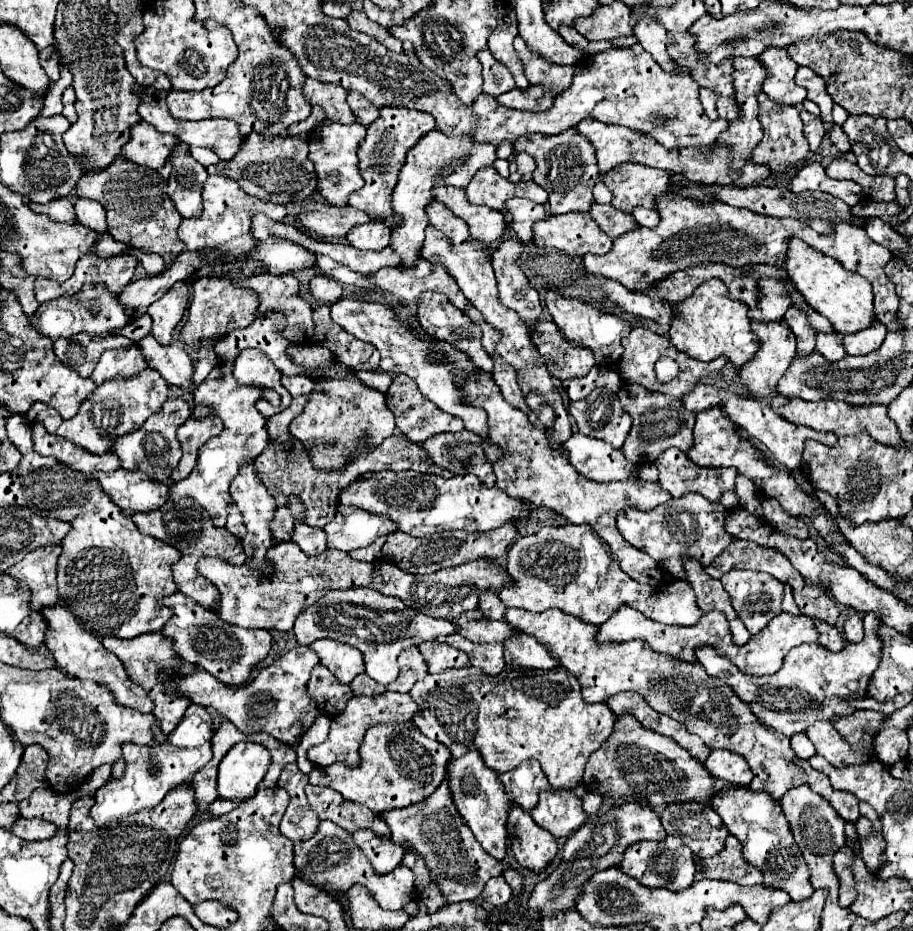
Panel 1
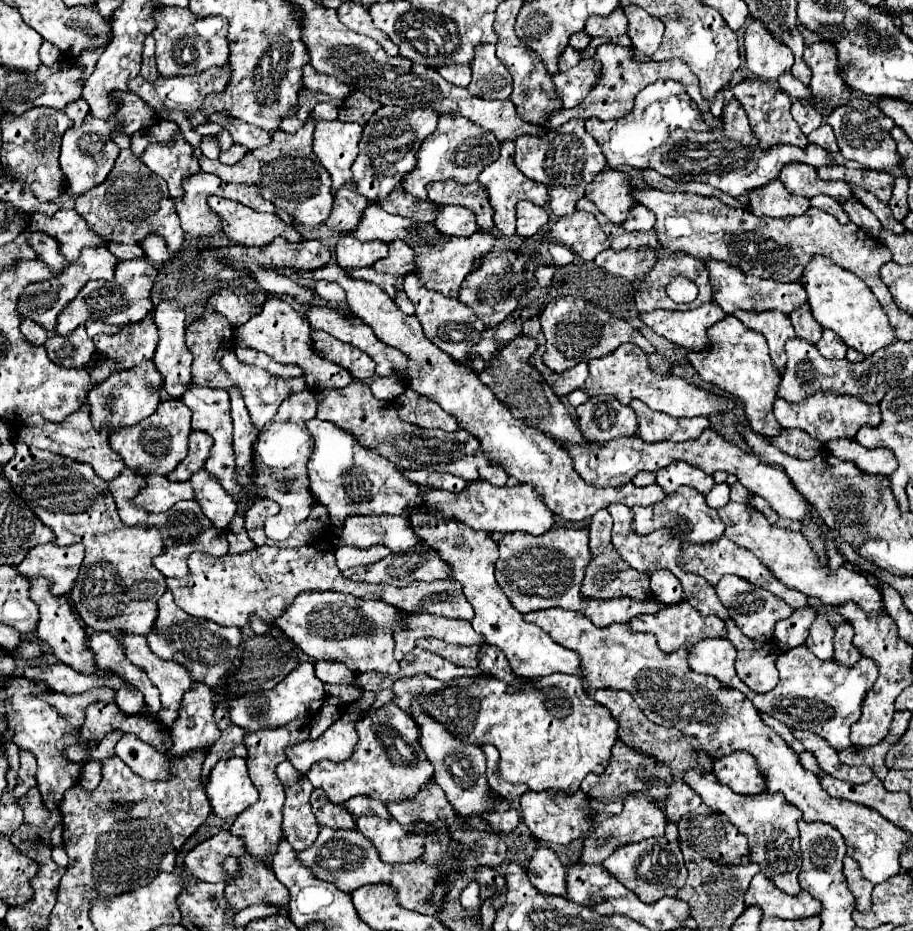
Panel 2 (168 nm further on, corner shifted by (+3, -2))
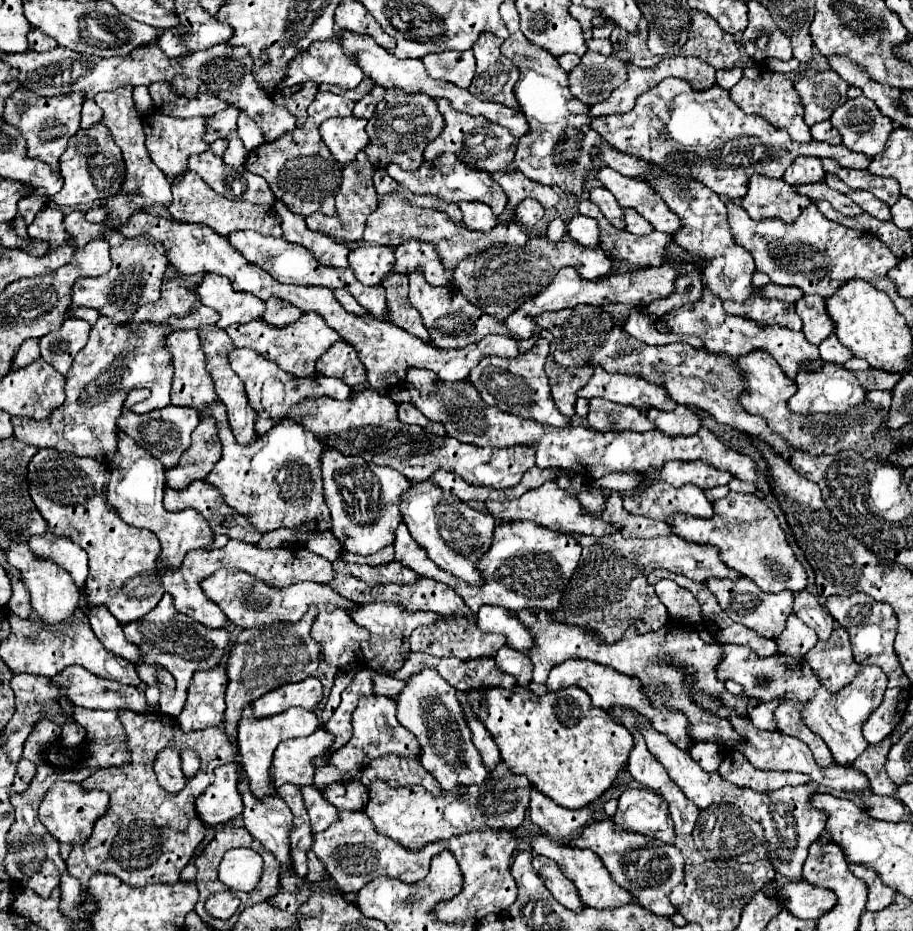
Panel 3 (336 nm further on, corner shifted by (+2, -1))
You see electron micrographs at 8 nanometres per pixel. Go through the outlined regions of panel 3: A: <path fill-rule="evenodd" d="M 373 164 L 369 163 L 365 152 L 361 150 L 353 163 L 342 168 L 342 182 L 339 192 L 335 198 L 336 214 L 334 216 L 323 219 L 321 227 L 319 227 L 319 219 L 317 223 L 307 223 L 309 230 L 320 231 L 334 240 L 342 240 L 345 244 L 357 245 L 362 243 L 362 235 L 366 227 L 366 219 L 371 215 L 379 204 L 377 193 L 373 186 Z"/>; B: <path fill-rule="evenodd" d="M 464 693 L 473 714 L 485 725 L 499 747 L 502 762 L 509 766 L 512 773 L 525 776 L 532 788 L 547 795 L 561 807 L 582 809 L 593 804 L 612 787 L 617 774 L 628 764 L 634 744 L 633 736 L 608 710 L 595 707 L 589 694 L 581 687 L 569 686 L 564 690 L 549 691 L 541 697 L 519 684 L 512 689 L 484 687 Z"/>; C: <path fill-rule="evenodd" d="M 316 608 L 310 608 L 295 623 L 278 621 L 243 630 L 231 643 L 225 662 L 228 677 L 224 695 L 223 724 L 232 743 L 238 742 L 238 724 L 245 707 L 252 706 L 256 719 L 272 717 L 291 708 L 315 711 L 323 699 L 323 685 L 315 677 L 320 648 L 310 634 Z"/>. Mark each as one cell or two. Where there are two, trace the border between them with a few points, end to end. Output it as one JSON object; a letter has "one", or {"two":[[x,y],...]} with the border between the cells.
{"A":"one","B":"one","C":{"two":[[314,675],[268,690],[257,698],[252,705]]}}

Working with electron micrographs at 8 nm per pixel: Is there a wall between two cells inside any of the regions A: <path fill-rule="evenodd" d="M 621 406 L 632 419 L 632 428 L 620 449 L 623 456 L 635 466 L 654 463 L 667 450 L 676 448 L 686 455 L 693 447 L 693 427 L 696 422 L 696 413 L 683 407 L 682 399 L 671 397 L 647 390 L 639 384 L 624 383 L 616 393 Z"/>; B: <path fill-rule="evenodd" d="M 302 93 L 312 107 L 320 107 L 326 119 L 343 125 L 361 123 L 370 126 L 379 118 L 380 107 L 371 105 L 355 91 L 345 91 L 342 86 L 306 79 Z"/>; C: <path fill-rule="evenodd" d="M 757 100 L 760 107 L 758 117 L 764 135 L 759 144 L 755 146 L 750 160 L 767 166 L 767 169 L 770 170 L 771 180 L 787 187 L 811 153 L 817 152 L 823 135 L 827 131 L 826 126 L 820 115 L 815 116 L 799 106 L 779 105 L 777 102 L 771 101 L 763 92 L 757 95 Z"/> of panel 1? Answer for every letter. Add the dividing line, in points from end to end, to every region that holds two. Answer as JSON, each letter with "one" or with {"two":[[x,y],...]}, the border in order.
{"A":"one","B":{"two":[[348,91],[346,102],[358,122]]},"C":{"two":[[800,108],[799,116],[803,124],[803,135],[809,146],[810,153]]}}

